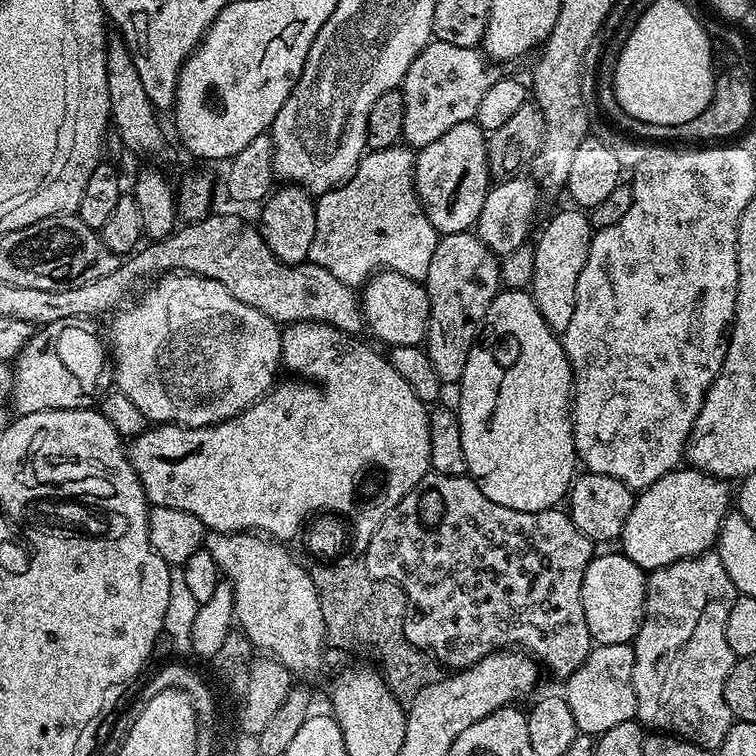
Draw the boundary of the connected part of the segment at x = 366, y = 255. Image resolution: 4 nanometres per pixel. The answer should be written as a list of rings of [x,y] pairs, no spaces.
[[[404,146],[369,151],[361,156],[360,165],[355,172],[343,184],[321,193],[315,203],[315,234],[308,251],[309,263],[330,270],[334,278],[353,286],[363,285],[369,276],[381,270],[397,272],[411,280],[423,281],[428,273],[430,258],[434,258],[438,233],[430,218],[426,218],[424,208],[420,204],[412,173],[413,167],[413,153]]]

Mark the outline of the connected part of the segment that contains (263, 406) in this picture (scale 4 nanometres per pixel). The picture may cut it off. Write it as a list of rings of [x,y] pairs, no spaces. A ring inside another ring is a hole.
[[[313,320],[289,324],[283,329],[280,341],[282,342],[282,354],[280,355],[283,367],[293,368],[312,380],[320,380],[320,388],[316,384],[283,384],[277,383],[271,392],[268,392],[251,404],[245,412],[239,412],[224,420],[221,424],[211,424],[205,428],[184,428],[181,424],[156,424],[145,430],[141,436],[135,437],[127,445],[128,461],[134,466],[138,478],[144,487],[144,493],[148,495],[149,505],[157,508],[173,508],[174,510],[186,510],[186,514],[194,514],[198,522],[202,522],[205,529],[214,532],[255,532],[263,534],[277,542],[288,542],[288,539],[301,531],[300,516],[304,512],[312,512],[312,508],[328,508],[328,482],[350,482],[352,478],[360,478],[364,468],[368,464],[380,464],[386,470],[387,485],[383,493],[385,505],[397,504],[422,478],[428,475],[432,459],[430,458],[430,415],[429,405],[410,390],[410,382],[394,370],[391,359],[387,355],[379,356],[368,344],[363,344],[355,335],[338,330],[329,324],[318,324]]]

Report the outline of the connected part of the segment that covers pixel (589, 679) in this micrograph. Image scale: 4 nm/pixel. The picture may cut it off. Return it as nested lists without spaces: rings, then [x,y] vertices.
[[[596,644],[588,655],[588,661],[566,681],[566,699],[570,706],[570,714],[574,714],[576,731],[593,738],[601,732],[610,730],[610,726],[618,726],[618,722],[633,719],[636,714],[636,695],[634,694],[634,650],[632,644]]]

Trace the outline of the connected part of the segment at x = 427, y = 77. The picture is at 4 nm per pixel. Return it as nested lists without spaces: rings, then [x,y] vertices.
[[[433,39],[410,62],[402,85],[404,117],[402,140],[409,149],[426,147],[434,138],[442,138],[450,126],[458,122],[475,120],[476,111],[486,90],[498,78],[498,72],[486,59],[483,51],[466,46],[454,46],[450,42]]]

